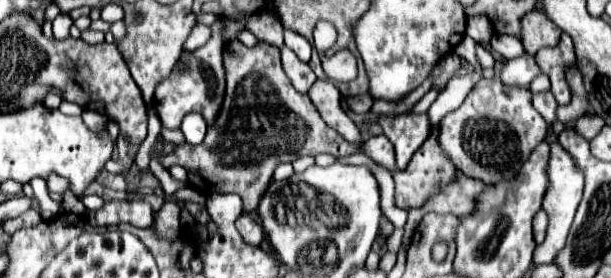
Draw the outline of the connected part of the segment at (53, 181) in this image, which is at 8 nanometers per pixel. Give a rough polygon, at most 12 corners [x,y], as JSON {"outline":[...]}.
{"outline":[[49,174],[49,192],[63,194],[69,188],[65,178]]}

